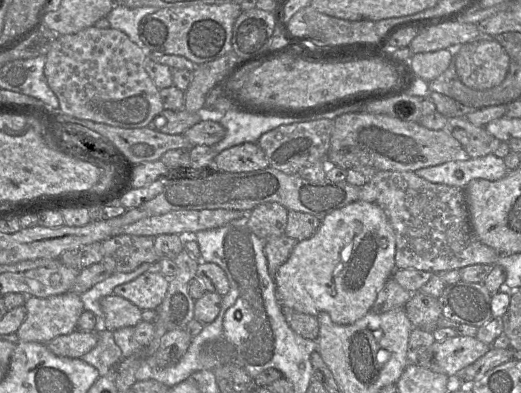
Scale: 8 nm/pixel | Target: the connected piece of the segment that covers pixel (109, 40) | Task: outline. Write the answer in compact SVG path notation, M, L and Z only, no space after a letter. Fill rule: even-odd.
M91 26L75 34L60 35L57 37L57 39L52 43L51 49L46 54L44 74L49 87L52 89L59 101L62 113L75 118L91 120L120 128L143 128L148 127L149 123L164 110L160 99L159 89L155 86L145 70L145 61L145 53L120 30L113 29L111 27L107 29L100 29L96 26Z

